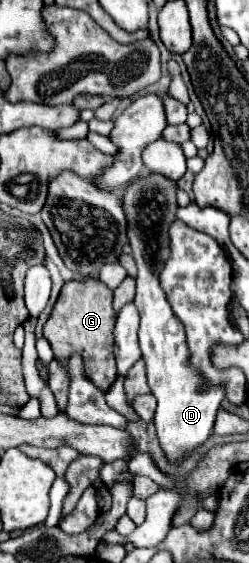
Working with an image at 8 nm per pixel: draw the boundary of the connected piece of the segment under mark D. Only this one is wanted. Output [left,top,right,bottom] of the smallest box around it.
[122,174,224,464]

